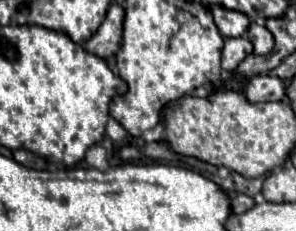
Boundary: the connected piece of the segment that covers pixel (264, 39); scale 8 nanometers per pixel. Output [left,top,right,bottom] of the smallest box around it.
[249,22,275,56]

